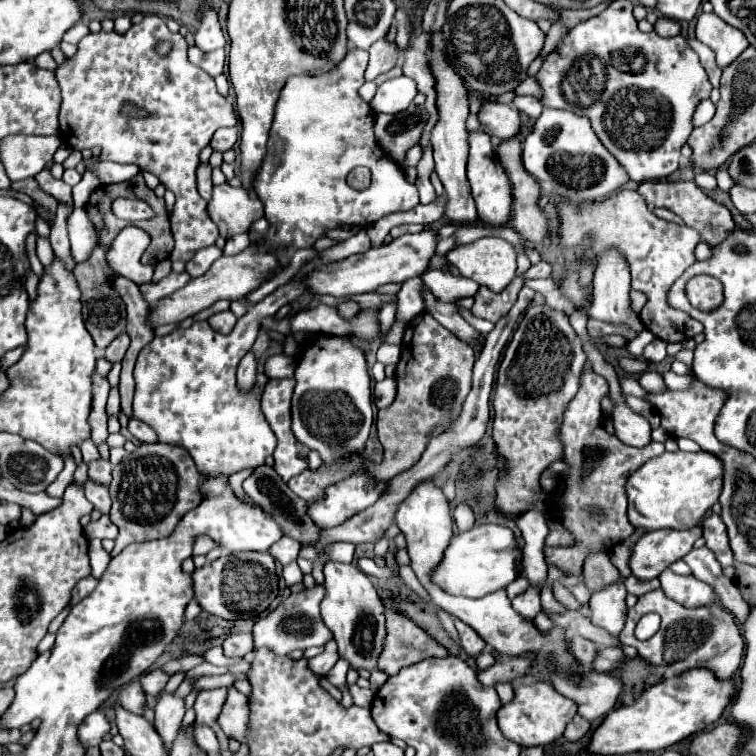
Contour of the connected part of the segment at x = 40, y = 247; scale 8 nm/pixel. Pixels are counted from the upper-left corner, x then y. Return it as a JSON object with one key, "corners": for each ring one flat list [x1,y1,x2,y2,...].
{"corners":[[38,237,38,239,36,239,36,253,38,253,38,259,40,259,42,265,52,263,54,251,52,251,52,247,50,247,48,237]]}

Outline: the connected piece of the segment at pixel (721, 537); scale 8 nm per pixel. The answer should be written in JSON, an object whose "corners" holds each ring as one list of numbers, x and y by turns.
{"corners":[[714,513,704,519,704,539,706,539,706,547,710,547,716,553,716,559,722,563,722,567,732,565,734,557,732,557,732,551,728,545,726,525]]}

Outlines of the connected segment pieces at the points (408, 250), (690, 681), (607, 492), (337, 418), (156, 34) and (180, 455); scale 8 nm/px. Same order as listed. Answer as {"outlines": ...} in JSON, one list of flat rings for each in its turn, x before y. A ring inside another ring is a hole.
{"outlines":[[[424,229,414,235,402,235,388,245,370,249,362,255,352,255,350,259,324,265,312,271,306,277,306,285,310,293,350,297,350,295,374,291,378,285,384,285,384,283,404,283,406,279,418,277,428,269,430,259,436,255,436,245,438,245,438,233,434,229]],[[694,667,680,675,666,677,664,681,646,689,634,705,610,711,602,725,594,731,592,741,586,749,596,755,632,755,640,751,662,751,716,723,736,691,738,689,732,679,718,679,714,671,706,667]],[[594,371,584,373,580,379,580,389,576,397,570,401,564,415,564,423,560,427,560,441,564,443,566,451,564,461,570,465,570,471,562,473,562,483,554,489,550,507,552,511,556,511,556,517,574,533,578,543,574,547,560,547,560,549,546,547,544,555,548,563,558,565,566,575,578,575,590,551,606,551,632,535,634,527,630,527,626,515,628,509,626,479,648,459,654,459,664,453,664,445,658,441,650,441,646,447,638,449,620,443,616,435,604,431,600,417,600,401,606,395,608,395,608,381],[588,505,600,507,604,515,602,517,590,515,586,511]],[[320,335,306,343,304,353,296,367,296,389,292,397,292,433,294,437,306,445,308,449,316,451,326,465,342,463,352,455,360,455,366,447,366,439,372,427,372,389,370,389,370,375,366,369,366,359,360,347,352,345,348,337,336,335]],[[146,15,140,25,132,25,124,35,116,31,90,33,78,43,74,57,66,59,56,69,56,79,62,89,62,109,60,109,60,129,62,137,72,149,92,149,100,147,100,161,134,163,140,169,154,173,166,189,176,195,176,203,170,215,171,233,174,247,171,261,188,263,196,251,210,247,218,239,218,227,206,213,206,201,196,191,196,167,202,147,206,147,218,127,234,127,236,115,232,105,216,91,214,79,200,67,188,61,188,43,180,33,170,33,164,17],[170,41,172,49,166,57,156,53,156,43],[124,103,132,103,148,113,146,119,128,119,120,113]],[[140,443,134,453,126,455,112,469,110,519,120,529,120,535,116,537,116,547,110,557,118,555,130,543,168,537,178,521,200,503,200,481,202,475,186,449,166,443]]]}

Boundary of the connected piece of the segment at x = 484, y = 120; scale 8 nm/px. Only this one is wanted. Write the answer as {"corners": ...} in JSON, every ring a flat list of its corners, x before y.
{"corners":[[482,99,480,111,478,111,478,121,482,125,482,131,488,133,490,137,498,137,498,139,510,139,514,135,518,135,520,131,520,113,504,103,496,103,496,101,488,101]]}

